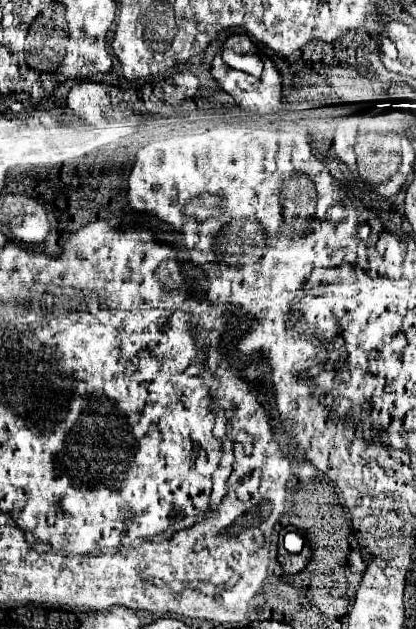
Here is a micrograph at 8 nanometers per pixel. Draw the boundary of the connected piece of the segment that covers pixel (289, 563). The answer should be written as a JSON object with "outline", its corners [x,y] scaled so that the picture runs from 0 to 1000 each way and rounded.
{"outline":[[[675,866],[675,870],[671,870],[671,886],[666,886],[666,889],[671,889],[671,895],[675,895],[675,901],[680,901],[685,911],[709,914],[709,911],[724,911],[724,908],[733,905],[733,898],[743,895],[743,886],[748,886],[748,873],[743,873],[738,866],[733,866],[728,876],[714,879],[714,882],[685,876],[680,866]]]}

